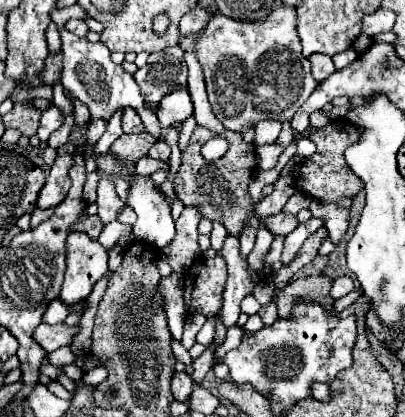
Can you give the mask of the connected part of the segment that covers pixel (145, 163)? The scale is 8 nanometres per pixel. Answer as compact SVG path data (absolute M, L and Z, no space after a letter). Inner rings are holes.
M144 156L144 158L140 158L138 160L138 172L140 174L154 174L154 172L158 172L158 170L166 170L168 172L168 176L170 176L170 168L166 166L166 162L162 162L162 160L152 160L152 158L148 158L148 156Z

